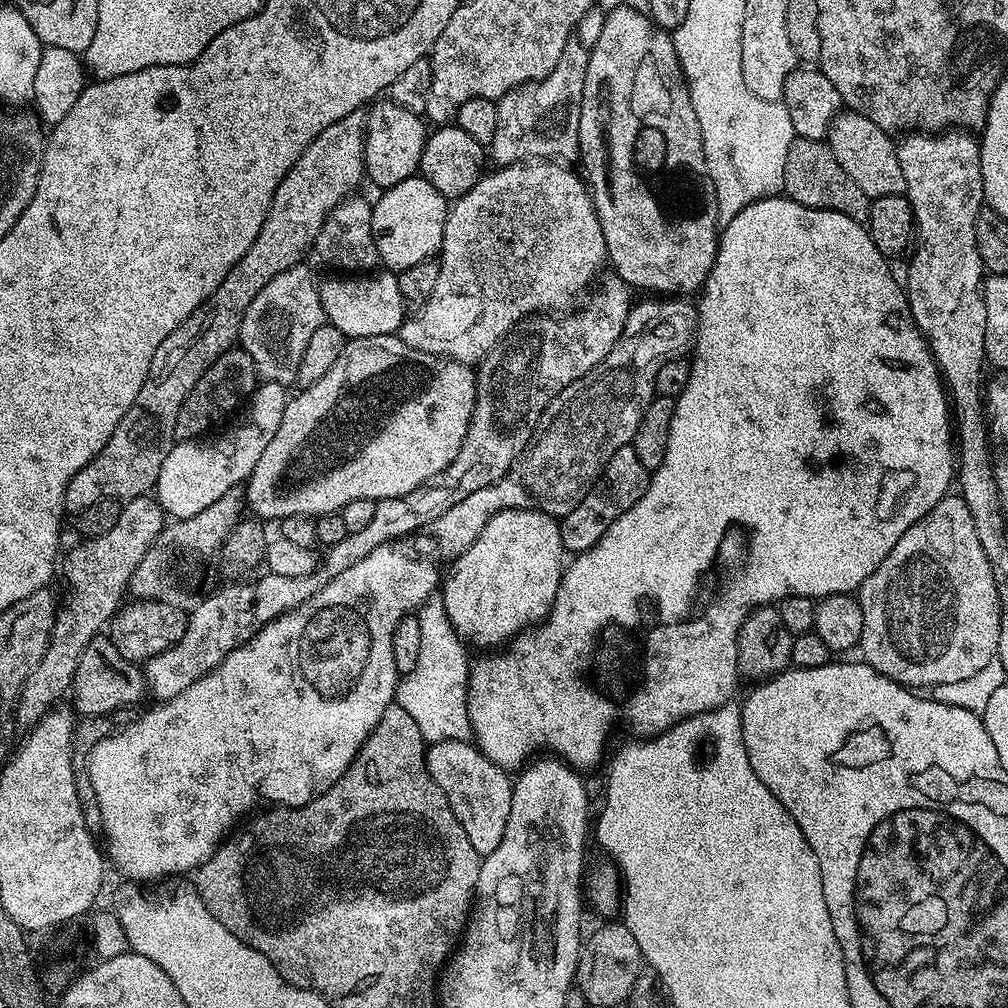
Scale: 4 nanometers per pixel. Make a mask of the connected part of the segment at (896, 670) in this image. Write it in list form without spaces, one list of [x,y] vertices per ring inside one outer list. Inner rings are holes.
[[[959,494],[945,496],[938,502],[938,506],[934,506],[934,510],[930,510],[921,520],[914,522],[914,526],[910,526],[910,530],[906,530],[906,534],[898,538],[898,546],[894,546],[894,550],[886,554],[882,570],[878,570],[874,578],[866,578],[866,582],[860,585],[858,599],[862,610],[866,610],[866,616],[862,616],[862,626],[866,626],[866,630],[862,630],[859,651],[864,651],[863,659],[866,663],[894,682],[913,690],[928,690],[933,684],[962,682],[962,678],[978,674],[978,670],[982,670],[986,662],[997,659],[1000,617],[998,590],[994,586],[994,574],[990,574],[990,562],[986,562],[982,542],[978,542],[974,518],[970,518],[970,506],[966,506],[963,496]],[[906,586],[908,592],[912,592],[912,600],[924,602],[924,610],[914,608],[916,614],[912,618],[918,620],[908,620],[908,630],[902,630],[906,628],[900,624],[902,620],[906,620],[904,610],[888,610],[884,604],[894,596],[902,596],[900,590],[906,590]]]

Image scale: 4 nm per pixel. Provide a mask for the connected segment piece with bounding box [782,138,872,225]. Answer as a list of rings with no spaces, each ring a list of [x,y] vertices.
[[[795,139],[786,154],[783,195],[807,208],[830,210],[846,214],[854,222],[867,225],[872,200],[850,179],[850,174],[838,166],[838,158],[829,150],[824,140]]]

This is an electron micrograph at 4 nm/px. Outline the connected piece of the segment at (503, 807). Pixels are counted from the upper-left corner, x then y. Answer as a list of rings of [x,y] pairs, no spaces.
[[[461,738],[429,743],[426,748],[428,773],[447,794],[458,822],[466,830],[466,838],[470,838],[470,846],[474,846],[483,858],[498,850],[498,842],[502,842],[502,834],[506,834],[514,780],[505,769],[490,762],[490,758],[486,758],[475,743],[468,741],[467,744],[466,741]]]

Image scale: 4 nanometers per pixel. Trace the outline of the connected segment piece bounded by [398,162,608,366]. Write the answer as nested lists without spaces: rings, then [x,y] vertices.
[[[517,162],[515,164],[509,164],[507,166],[497,167],[495,170],[497,172],[489,171],[487,174],[481,176],[480,181],[476,185],[474,185],[465,196],[460,197],[459,200],[455,201],[448,209],[448,217],[446,218],[446,226],[444,227],[444,241],[442,242],[442,246],[440,247],[440,253],[438,256],[440,262],[440,273],[438,274],[438,282],[434,285],[434,290],[430,294],[430,298],[425,300],[422,307],[419,309],[420,312],[417,316],[409,315],[407,319],[405,319],[404,323],[400,325],[399,330],[399,338],[407,348],[413,348],[414,350],[422,350],[426,354],[434,354],[435,356],[443,356],[449,360],[457,360],[458,362],[462,362],[463,364],[472,366],[477,362],[484,359],[485,356],[488,355],[489,350],[500,341],[503,336],[508,335],[509,332],[512,331],[513,328],[516,327],[517,324],[520,323],[521,320],[531,317],[533,314],[543,313],[545,310],[552,310],[548,308],[560,308],[564,303],[567,302],[571,296],[576,296],[580,291],[583,290],[584,287],[587,286],[588,283],[592,280],[592,275],[595,274],[596,271],[600,268],[600,263],[603,265],[605,263],[608,251],[606,250],[606,238],[602,238],[602,226],[598,222],[598,218],[596,217],[596,207],[592,204],[592,198],[589,192],[589,189],[586,187],[585,181],[581,179],[579,175],[575,176],[574,173],[571,172],[571,167],[565,166],[560,162]]]

